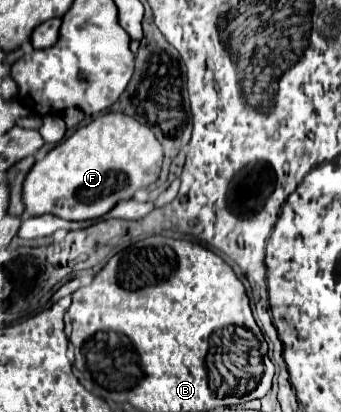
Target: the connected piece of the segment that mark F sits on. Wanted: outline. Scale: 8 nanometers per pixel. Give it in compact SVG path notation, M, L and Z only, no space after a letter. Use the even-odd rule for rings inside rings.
M107 113L97 117L85 127L79 127L71 137L61 141L55 149L47 153L43 161L37 161L23 183L23 203L27 215L57 215L69 221L85 221L85 219L99 219L109 213L119 201L133 199L137 189L149 187L161 175L163 163L163 147L157 141L155 133L141 125L135 117L125 113Z

